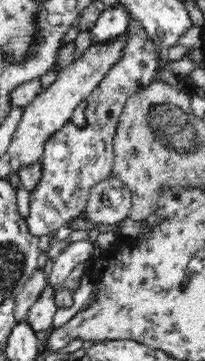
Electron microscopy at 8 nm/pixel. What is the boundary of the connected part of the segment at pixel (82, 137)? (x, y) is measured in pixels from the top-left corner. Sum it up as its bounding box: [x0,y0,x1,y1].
[26,19,158,237]

